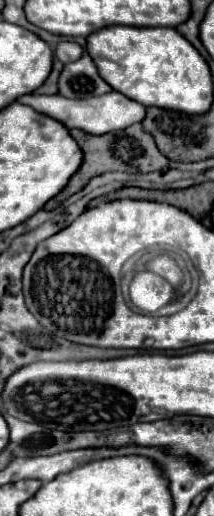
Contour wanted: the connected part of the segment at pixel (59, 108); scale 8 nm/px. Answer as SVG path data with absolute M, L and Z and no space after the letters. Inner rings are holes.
M109 92L109 94L103 94L103 96L95 96L95 98L83 98L83 100L71 100L71 98L63 98L63 96L39 96L39 94L27 94L27 96L21 96L17 102L21 104L27 104L31 106L33 110L41 112L41 114L47 114L59 122L63 122L67 128L79 128L79 130L85 130L89 134L107 134L107 132L113 132L113 130L123 130L135 122L143 122L145 114L147 114L147 108L119 92Z

